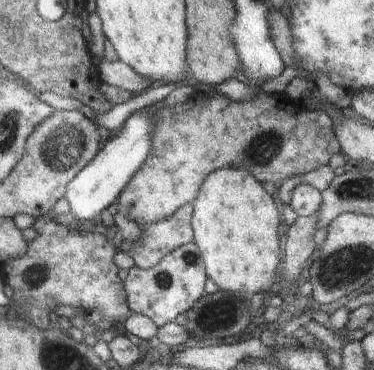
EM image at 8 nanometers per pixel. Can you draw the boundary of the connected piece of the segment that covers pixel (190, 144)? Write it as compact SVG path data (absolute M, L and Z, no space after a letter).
M196 89L183 104L172 104L172 106L165 106L164 102L154 104L153 108L155 110L155 117L153 118L154 128L151 148L148 157L140 166L139 171L136 172L135 177L131 180L127 187L124 188L123 192L120 193L120 196L117 199L119 202L118 212L124 214L126 219L132 220L138 224L139 227L144 229L148 226L148 224L152 224L152 222L155 224L156 220L164 220L164 218L172 216L172 214L174 214L174 212L176 212L179 208L182 208L184 204L194 202L194 198L196 198L196 194L198 194L198 190L200 189L200 184L204 183L204 178L216 170L227 167L244 169L250 172L250 174L252 174L252 176L254 176L260 184L262 182L278 184L278 182L284 183L288 178L294 177L295 175L302 175L303 173L317 170L320 166L329 165L332 154L341 153L341 147L339 146L339 141L335 134L334 114L329 109L314 108L313 112L310 112L310 110L296 110L296 108L292 110L290 106L286 108L286 106L280 106L280 104L278 104L278 108L276 106L276 95L268 95L262 91L260 91L259 94L256 97L253 97L250 101L236 103L234 98L228 98L225 95L218 93L213 94L202 89Z

